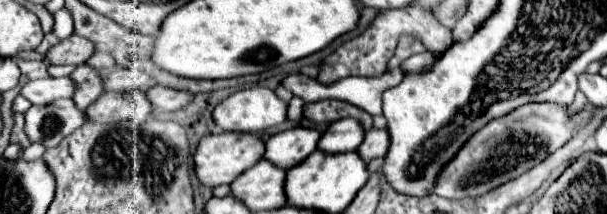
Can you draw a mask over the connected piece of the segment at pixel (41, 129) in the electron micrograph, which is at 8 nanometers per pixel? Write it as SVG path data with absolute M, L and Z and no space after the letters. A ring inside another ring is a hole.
M57 99L47 105L33 105L25 113L25 133L29 135L31 141L41 141L47 149L57 147L63 137L67 137L69 133L73 133L75 129L79 129L85 123L87 123L87 115L85 115L85 111L75 107L73 99Z

